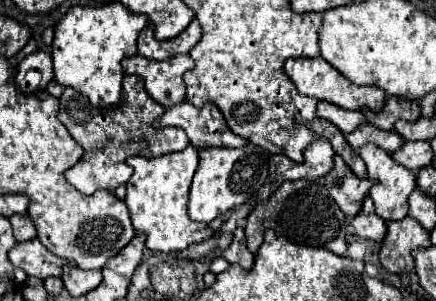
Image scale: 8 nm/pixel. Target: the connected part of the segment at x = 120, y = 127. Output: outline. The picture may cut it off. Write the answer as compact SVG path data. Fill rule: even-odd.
M124 75L122 99L126 105L124 111L128 111L126 115L120 107L114 107L110 111L98 109L90 105L90 101L82 93L70 87L60 97L58 119L68 129L68 133L76 139L76 143L84 147L82 159L70 171L66 171L66 179L70 181L70 185L74 185L84 195L92 195L98 189L114 191L118 185L126 185L128 179L132 177L132 167L126 165L126 159L130 155L160 157L166 153L182 151L190 145L190 139L180 127L158 127L156 125L156 121L164 113L164 107L154 103L154 99L146 95L142 79L138 79L136 75ZM122 145L136 145L136 147L122 147Z

